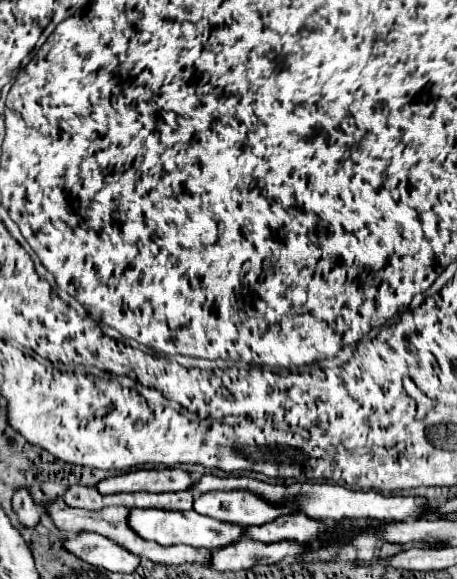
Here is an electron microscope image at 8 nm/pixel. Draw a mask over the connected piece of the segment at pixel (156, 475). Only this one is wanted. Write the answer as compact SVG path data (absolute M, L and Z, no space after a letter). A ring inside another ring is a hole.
M180 468L138 470L102 480L96 488L102 494L116 492L182 492L194 486L194 478Z

